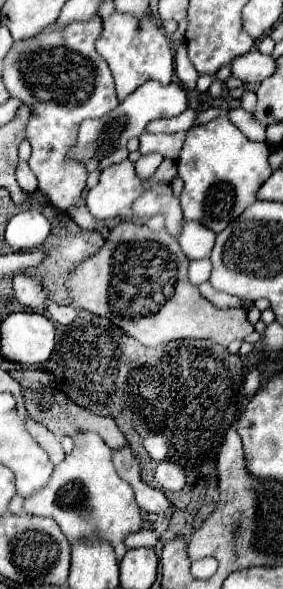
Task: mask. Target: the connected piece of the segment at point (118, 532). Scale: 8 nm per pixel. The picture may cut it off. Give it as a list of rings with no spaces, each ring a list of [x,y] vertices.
[[[78,433],[74,437],[74,451],[56,465],[50,483],[24,501],[24,511],[28,515],[52,517],[70,543],[82,539],[102,539],[110,543],[118,561],[122,561],[128,551],[124,539],[142,529],[132,487],[118,477],[112,465],[112,449],[96,433]]]

